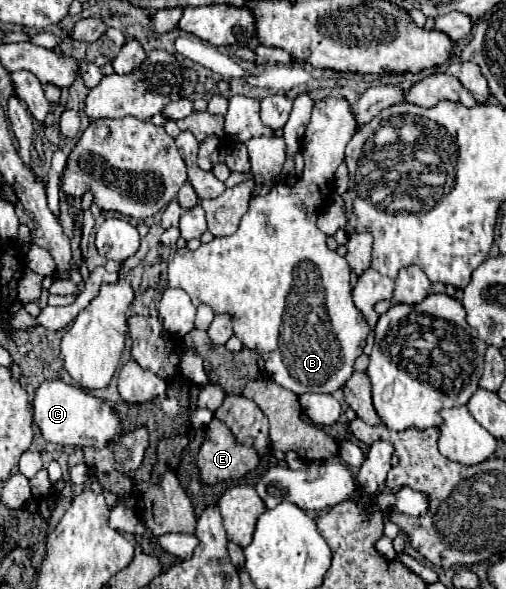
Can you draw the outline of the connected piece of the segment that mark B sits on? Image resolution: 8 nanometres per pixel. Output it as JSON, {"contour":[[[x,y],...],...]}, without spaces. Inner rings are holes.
{"contour":[[[325,98],[315,102],[313,116],[303,136],[301,154],[305,170],[299,182],[289,188],[277,182],[267,196],[251,198],[247,214],[241,218],[241,226],[235,234],[215,238],[207,246],[201,244],[197,250],[177,250],[169,264],[169,286],[183,288],[193,306],[201,302],[211,306],[215,314],[231,314],[235,336],[243,346],[257,350],[265,358],[265,370],[283,388],[295,394],[309,390],[337,390],[353,374],[355,360],[363,354],[367,334],[371,332],[365,316],[355,308],[351,296],[347,260],[325,244],[325,234],[315,226],[317,214],[327,204],[327,196],[333,190],[333,174],[343,162],[343,152],[351,136],[355,134],[355,118],[351,116],[351,104],[343,98]]]}

